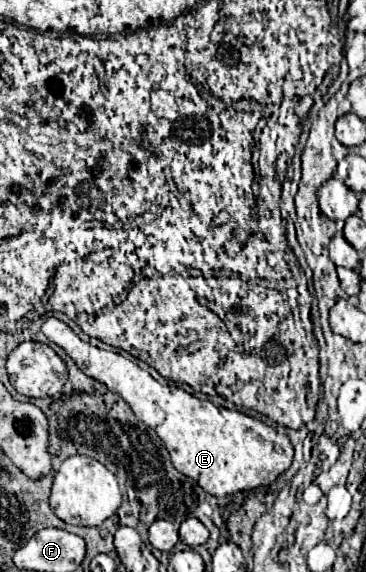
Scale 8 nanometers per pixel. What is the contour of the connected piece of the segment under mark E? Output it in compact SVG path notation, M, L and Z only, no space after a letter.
M48 318L42 324L42 332L50 342L62 346L86 376L106 384L110 392L120 394L136 418L154 428L162 438L174 468L192 478L208 494L220 498L268 486L292 464L294 448L288 436L278 434L276 428L238 410L220 408L210 400L200 400L174 384L160 384L136 362L116 350L104 350L80 340L76 332L58 318Z

